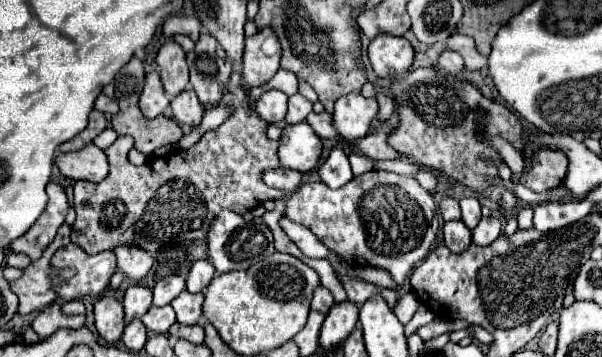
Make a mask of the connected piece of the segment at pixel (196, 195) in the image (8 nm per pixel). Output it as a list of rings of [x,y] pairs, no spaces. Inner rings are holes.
[[[233,68],[229,80],[229,92],[223,94],[219,106],[235,106],[235,112],[211,132],[205,132],[201,140],[189,150],[175,150],[167,156],[159,156],[153,162],[143,166],[133,166],[127,160],[127,152],[133,148],[131,136],[119,136],[107,150],[109,158],[109,174],[101,182],[75,182],[75,212],[77,220],[71,230],[71,242],[79,244],[87,254],[97,254],[103,250],[113,250],[117,244],[133,244],[141,246],[147,252],[155,252],[167,240],[205,240],[209,232],[209,224],[221,210],[233,210],[245,214],[245,210],[253,210],[267,200],[283,198],[281,190],[269,188],[261,180],[261,172],[265,168],[281,166],[277,156],[277,142],[265,136],[267,122],[257,116],[255,110],[249,108],[247,92],[241,86],[241,68]]]

